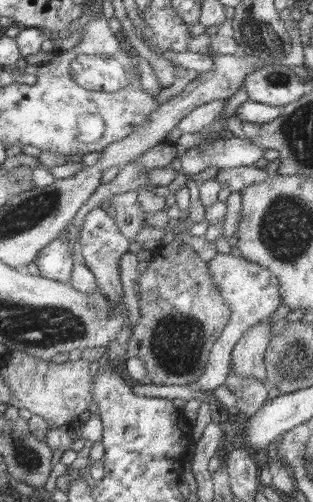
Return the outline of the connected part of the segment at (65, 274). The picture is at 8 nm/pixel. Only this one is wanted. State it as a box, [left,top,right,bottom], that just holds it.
[34,230,75,282]

